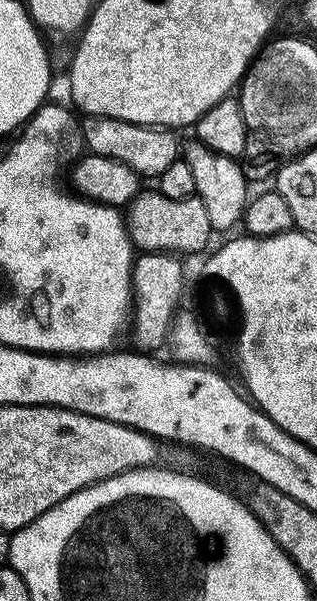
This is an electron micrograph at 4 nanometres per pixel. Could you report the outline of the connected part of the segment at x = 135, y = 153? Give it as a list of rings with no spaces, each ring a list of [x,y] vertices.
[[[91,115],[81,120],[84,147],[89,154],[120,161],[147,180],[156,181],[173,163],[179,162],[180,147],[173,130],[160,127],[141,127],[128,121]]]

